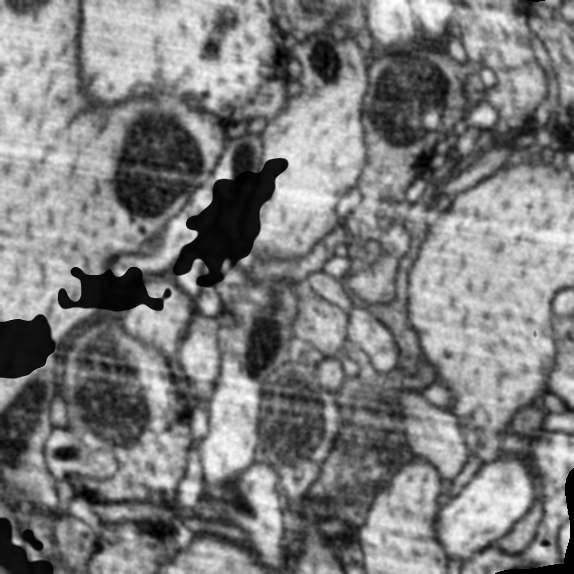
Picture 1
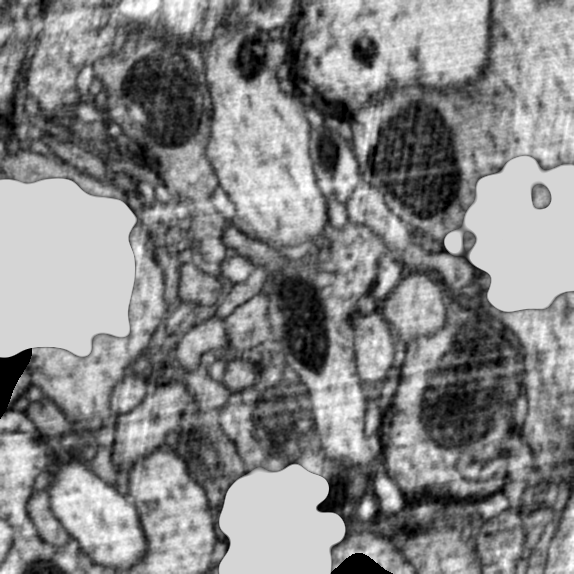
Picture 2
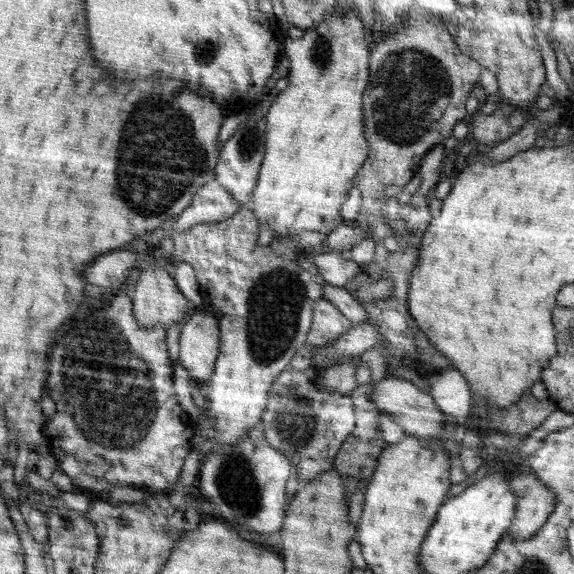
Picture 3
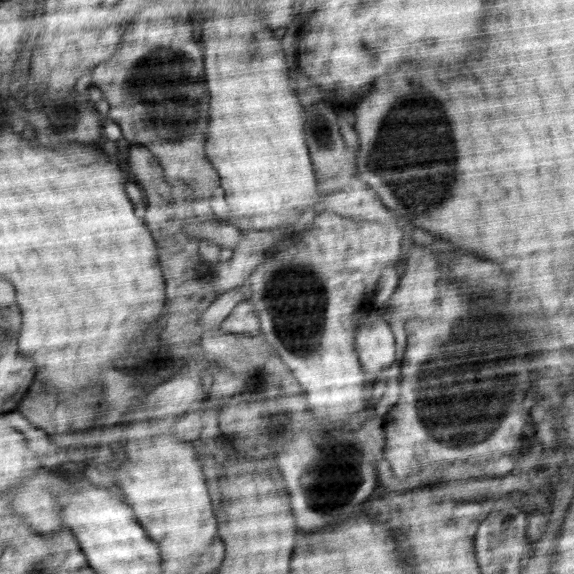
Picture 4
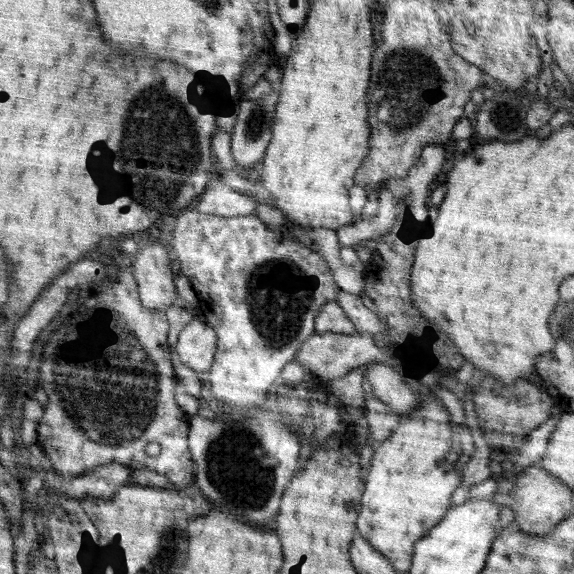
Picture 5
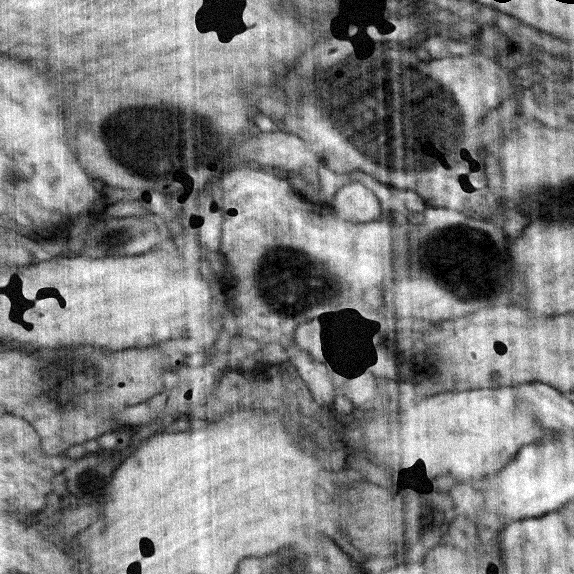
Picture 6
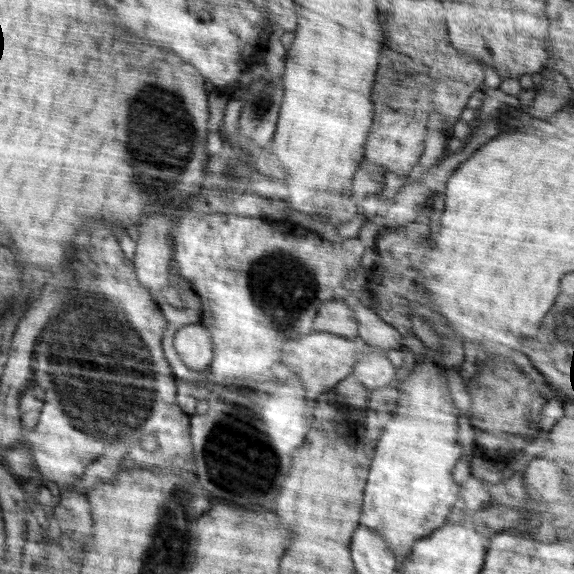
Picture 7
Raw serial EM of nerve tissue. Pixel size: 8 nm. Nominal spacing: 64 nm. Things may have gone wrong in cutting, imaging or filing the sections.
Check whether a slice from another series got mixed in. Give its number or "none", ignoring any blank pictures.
none

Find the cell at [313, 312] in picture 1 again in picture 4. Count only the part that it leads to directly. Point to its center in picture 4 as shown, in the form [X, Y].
[242, 321]

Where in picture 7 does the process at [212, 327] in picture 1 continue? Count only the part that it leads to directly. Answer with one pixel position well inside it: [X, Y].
[192, 344]

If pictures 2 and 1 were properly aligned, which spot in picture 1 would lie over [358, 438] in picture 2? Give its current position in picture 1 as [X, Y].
[215, 438]

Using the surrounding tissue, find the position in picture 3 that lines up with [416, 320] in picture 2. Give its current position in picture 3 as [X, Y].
[157, 320]

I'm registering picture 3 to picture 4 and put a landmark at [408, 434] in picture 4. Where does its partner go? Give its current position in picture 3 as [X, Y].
[165, 434]

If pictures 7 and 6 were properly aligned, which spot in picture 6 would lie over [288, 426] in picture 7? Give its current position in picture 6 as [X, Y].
[424, 305]

